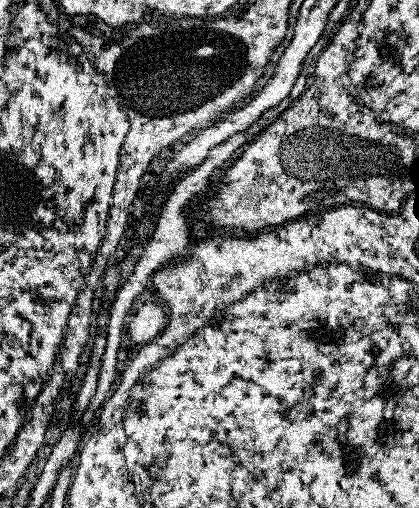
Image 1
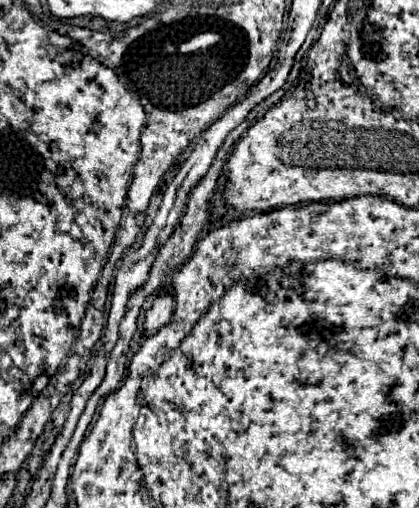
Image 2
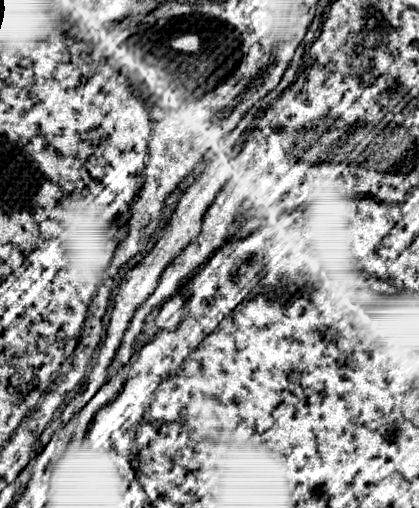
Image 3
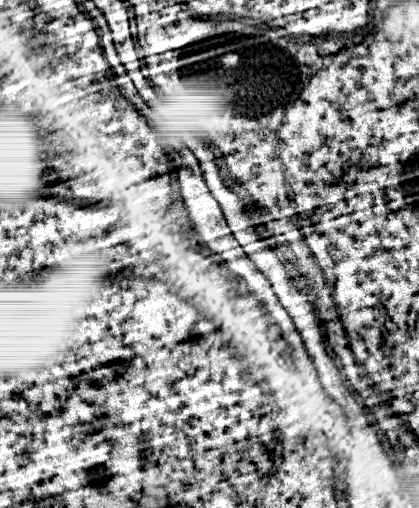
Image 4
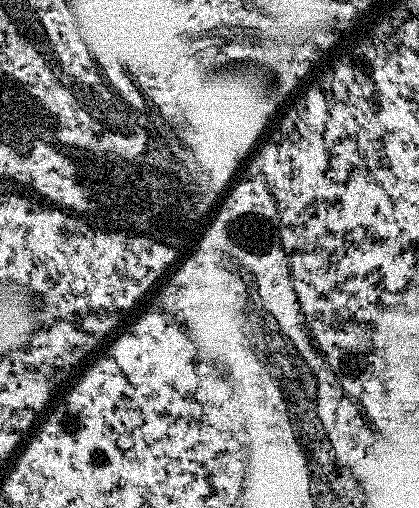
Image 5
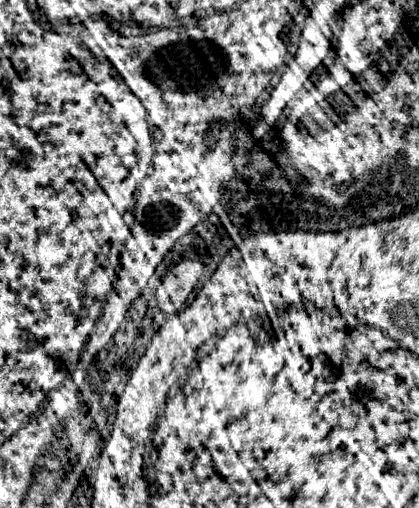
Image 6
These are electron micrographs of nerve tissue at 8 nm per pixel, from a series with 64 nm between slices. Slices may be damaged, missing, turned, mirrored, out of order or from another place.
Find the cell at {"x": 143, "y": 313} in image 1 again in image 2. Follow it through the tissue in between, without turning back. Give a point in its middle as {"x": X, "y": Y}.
{"x": 160, "y": 314}

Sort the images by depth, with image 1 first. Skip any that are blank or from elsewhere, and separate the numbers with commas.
1, 2, 3, 4, 6, 5

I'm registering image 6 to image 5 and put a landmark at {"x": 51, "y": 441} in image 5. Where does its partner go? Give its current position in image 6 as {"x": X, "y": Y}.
{"x": 345, "y": 467}

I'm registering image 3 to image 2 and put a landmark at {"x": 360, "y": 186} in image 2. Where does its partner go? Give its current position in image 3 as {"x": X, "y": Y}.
{"x": 345, "y": 185}

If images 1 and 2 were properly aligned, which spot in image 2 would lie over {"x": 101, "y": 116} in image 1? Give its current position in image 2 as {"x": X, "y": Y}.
{"x": 110, "y": 106}

